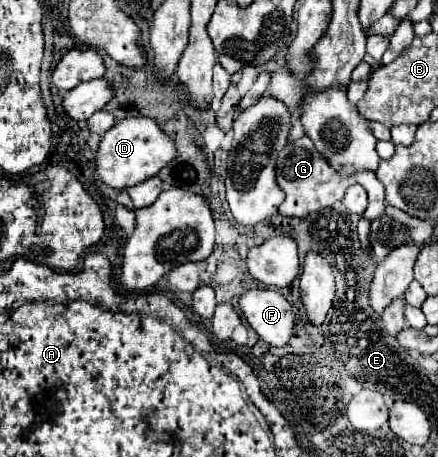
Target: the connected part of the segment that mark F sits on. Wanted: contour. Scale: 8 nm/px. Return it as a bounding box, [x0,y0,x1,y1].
[240,290,294,346]

